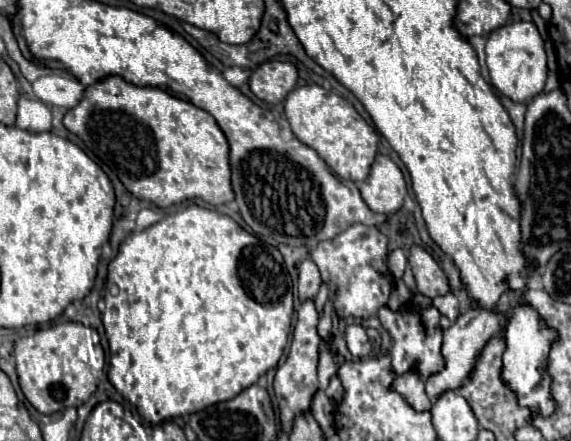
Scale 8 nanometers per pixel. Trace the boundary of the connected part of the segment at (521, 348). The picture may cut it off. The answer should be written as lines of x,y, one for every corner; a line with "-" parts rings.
527,304
513,306
505,324
507,350
503,354
501,376
507,382
507,386
513,392
517,392
521,406
529,406
533,412
541,412
541,414
551,414
551,410
555,410
555,402
551,402
551,394
549,394
551,378
547,378
547,370
545,370
545,356
553,338
555,338
555,330
545,328
545,322
539,318
539,314
535,314
535,310
531,310
531,306

